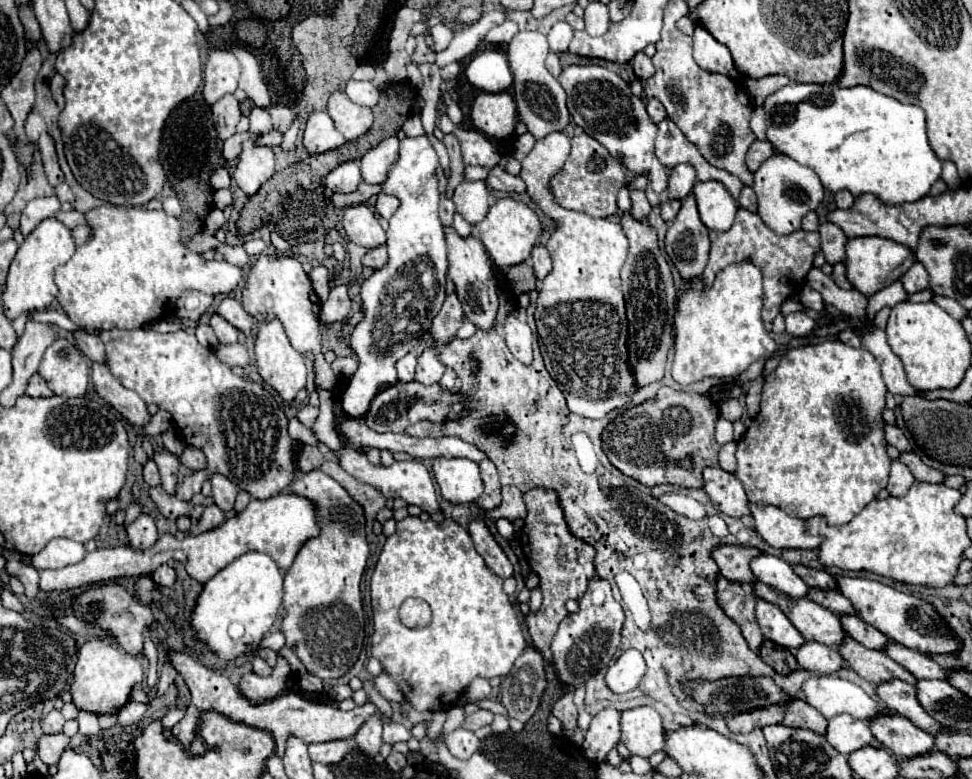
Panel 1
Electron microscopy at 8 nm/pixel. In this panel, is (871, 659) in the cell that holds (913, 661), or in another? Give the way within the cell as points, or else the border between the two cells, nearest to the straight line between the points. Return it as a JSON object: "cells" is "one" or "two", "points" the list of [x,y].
{"cells":"two","points":[[882,650],[882,653],[885,653],[890,659],[902,665],[917,680]]}

